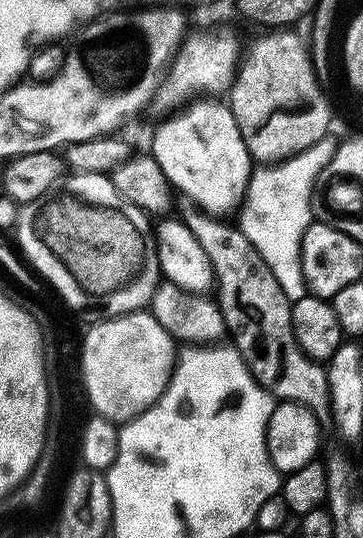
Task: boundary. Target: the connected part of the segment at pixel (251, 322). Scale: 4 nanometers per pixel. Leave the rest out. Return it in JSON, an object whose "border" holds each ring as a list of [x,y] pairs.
{"border":[[[194,203],[184,204],[181,220],[184,225],[193,231],[197,243],[205,255],[209,255],[209,263],[215,272],[215,285],[219,289],[217,304],[221,315],[227,324],[227,333],[232,337],[233,348],[243,356],[247,364],[247,370],[253,375],[253,379],[260,387],[270,393],[279,401],[300,401],[302,405],[308,405],[320,419],[331,416],[331,396],[329,395],[329,383],[327,382],[326,368],[320,362],[307,356],[297,343],[293,323],[291,322],[291,306],[293,302],[281,291],[277,279],[273,279],[273,271],[265,263],[265,259],[253,247],[253,243],[244,235],[242,228],[225,225],[218,216],[205,213]]]}

